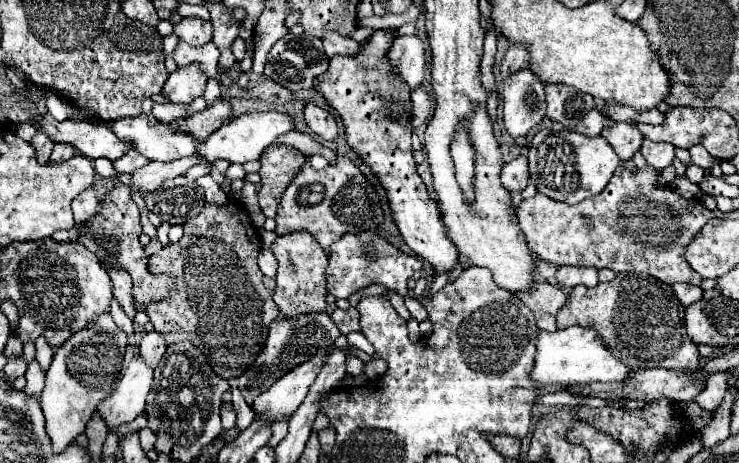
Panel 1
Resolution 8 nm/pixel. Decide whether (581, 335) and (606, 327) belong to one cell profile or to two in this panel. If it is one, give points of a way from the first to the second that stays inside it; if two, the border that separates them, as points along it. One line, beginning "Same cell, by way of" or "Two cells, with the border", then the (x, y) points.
Two cells, with the border (558, 329), (565, 329), (574, 325), (593, 327), (597, 331), (598, 337), (602, 338), (605, 346), (612, 348), (614, 353), (616, 353)

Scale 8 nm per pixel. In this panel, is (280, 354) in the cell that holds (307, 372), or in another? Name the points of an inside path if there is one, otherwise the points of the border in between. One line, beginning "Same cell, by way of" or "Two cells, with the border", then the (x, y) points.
Two cells, with the border (293, 368), (295, 368), (295, 366), (301, 365), (303, 362), (308, 361), (310, 357), (320, 354), (322, 351), (329, 352)

